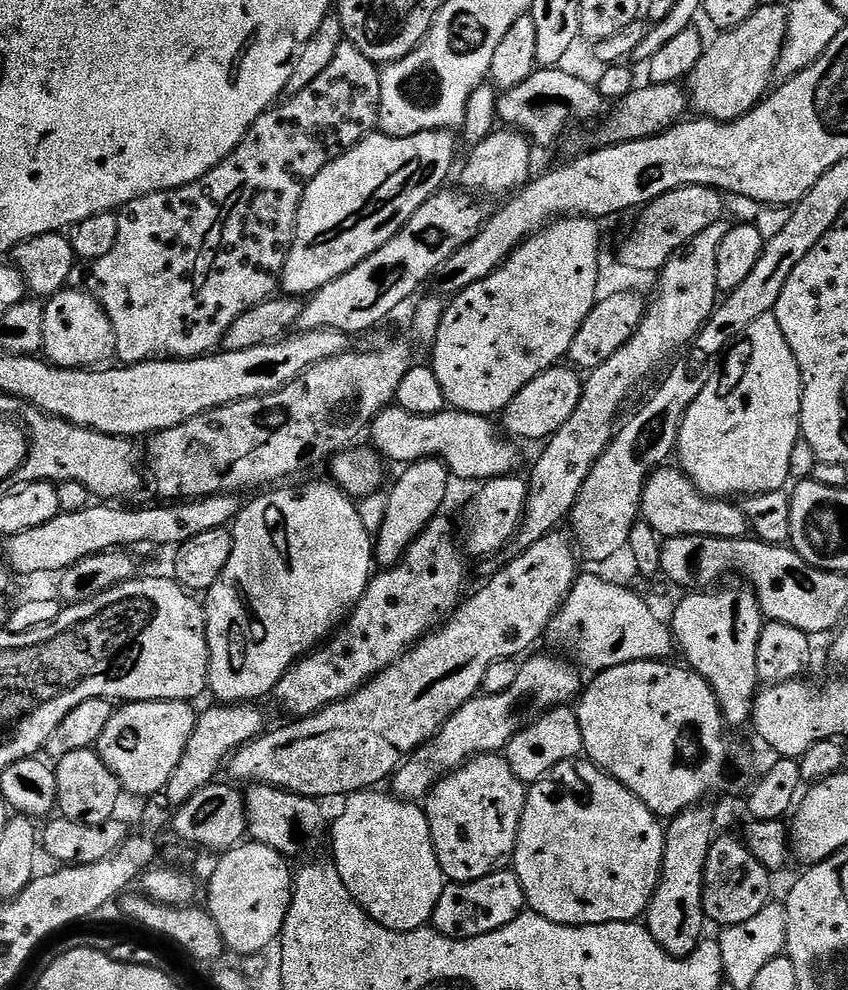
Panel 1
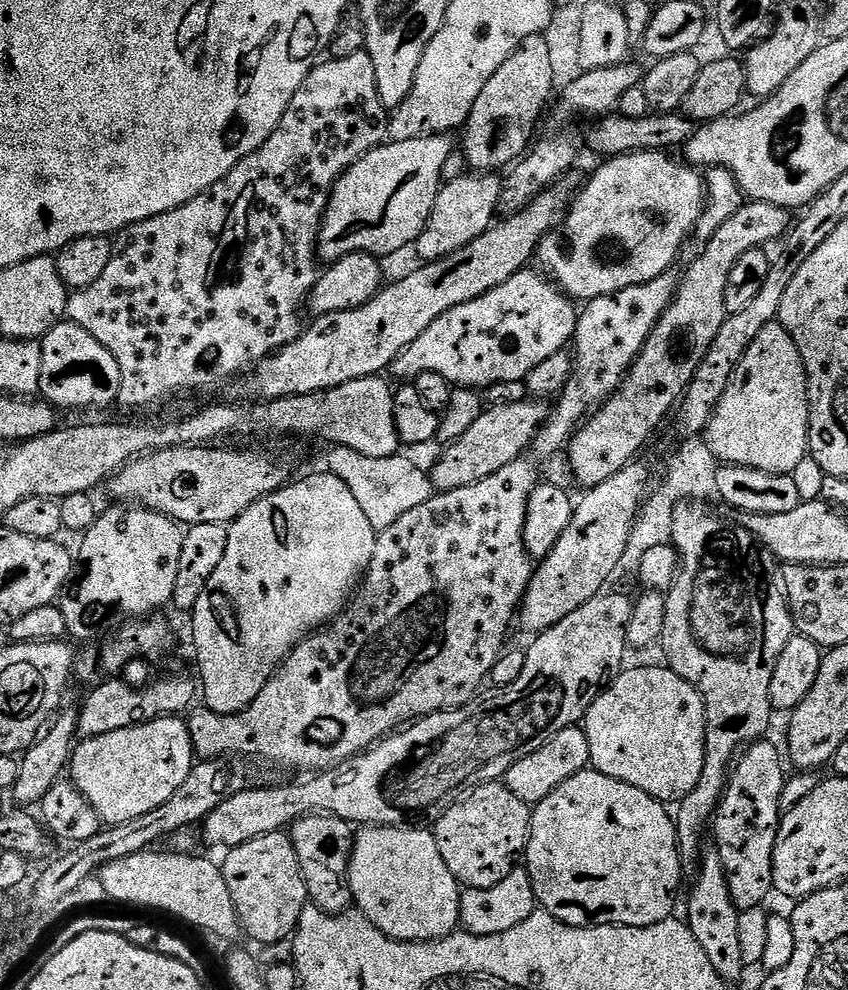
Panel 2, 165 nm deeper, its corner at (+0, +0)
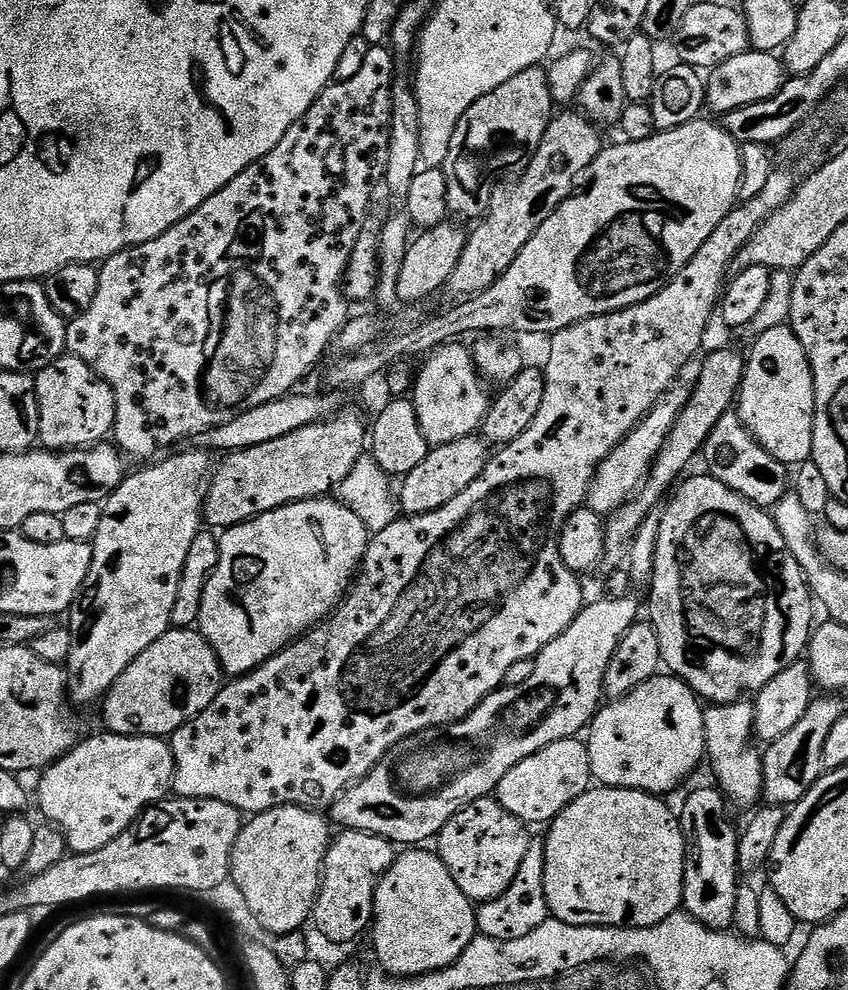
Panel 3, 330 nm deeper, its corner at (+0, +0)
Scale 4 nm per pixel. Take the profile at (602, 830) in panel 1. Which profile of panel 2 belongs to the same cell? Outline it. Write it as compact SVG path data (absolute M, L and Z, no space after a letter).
M585 770L566 778L566 782L562 782L562 786L558 786L558 790L546 794L546 798L542 798L542 802L538 802L532 808L528 847L522 853L522 860L527 867L530 882L534 886L537 905L562 923L575 928L593 928L596 924L621 924L631 928L641 928L642 926L654 926L658 922L669 919L673 915L672 907L676 904L676 891L680 888L682 865L676 841L676 822L673 813L667 812L664 808L667 807L650 794L646 794L626 782L618 782L618 778L610 778L595 770Z

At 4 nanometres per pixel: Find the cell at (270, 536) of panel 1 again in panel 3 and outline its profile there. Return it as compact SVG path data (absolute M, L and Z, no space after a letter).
M336 498L299 500L227 529L219 537L218 566L210 582L206 582L198 625L220 659L221 669L232 678L245 676L331 616L364 563L369 539L361 518Z

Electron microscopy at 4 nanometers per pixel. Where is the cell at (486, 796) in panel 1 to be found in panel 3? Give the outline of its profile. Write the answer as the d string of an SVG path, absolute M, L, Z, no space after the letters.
M494 798L475 800L468 804L440 831L438 855L440 861L450 870L458 890L473 902L483 902L498 898L514 882L522 858L530 843L529 825L523 824L514 814L510 814Z

